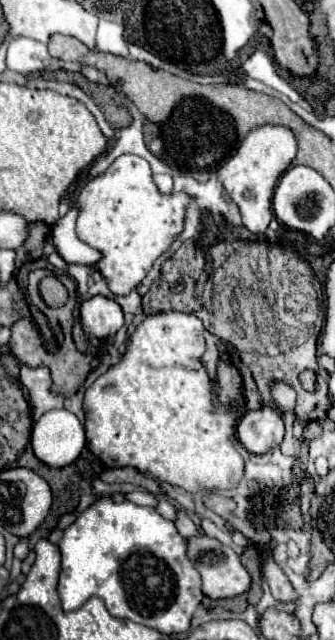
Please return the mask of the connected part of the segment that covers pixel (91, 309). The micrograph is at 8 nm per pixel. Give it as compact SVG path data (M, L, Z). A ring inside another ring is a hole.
M97 295L97 297L91 297L89 301L81 303L83 331L97 339L113 337L123 327L123 323L125 323L123 311L111 299Z

